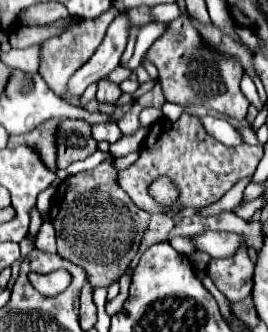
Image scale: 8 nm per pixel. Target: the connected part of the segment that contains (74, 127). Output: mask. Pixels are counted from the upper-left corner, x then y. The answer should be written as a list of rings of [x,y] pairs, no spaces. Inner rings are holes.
[[[68,119],[58,131],[58,169],[68,167],[74,161],[86,159],[96,151],[96,141],[90,135],[90,125]]]

